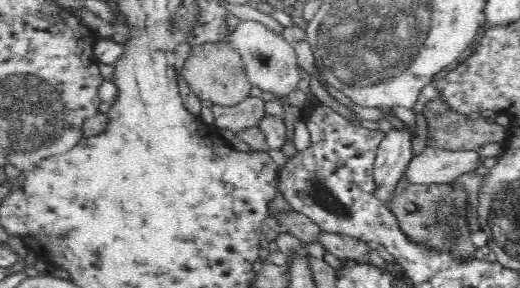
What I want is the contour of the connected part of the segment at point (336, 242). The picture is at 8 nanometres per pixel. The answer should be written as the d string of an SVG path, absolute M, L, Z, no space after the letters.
M321 233L320 246L340 261L369 259L369 247L366 241L343 233Z

